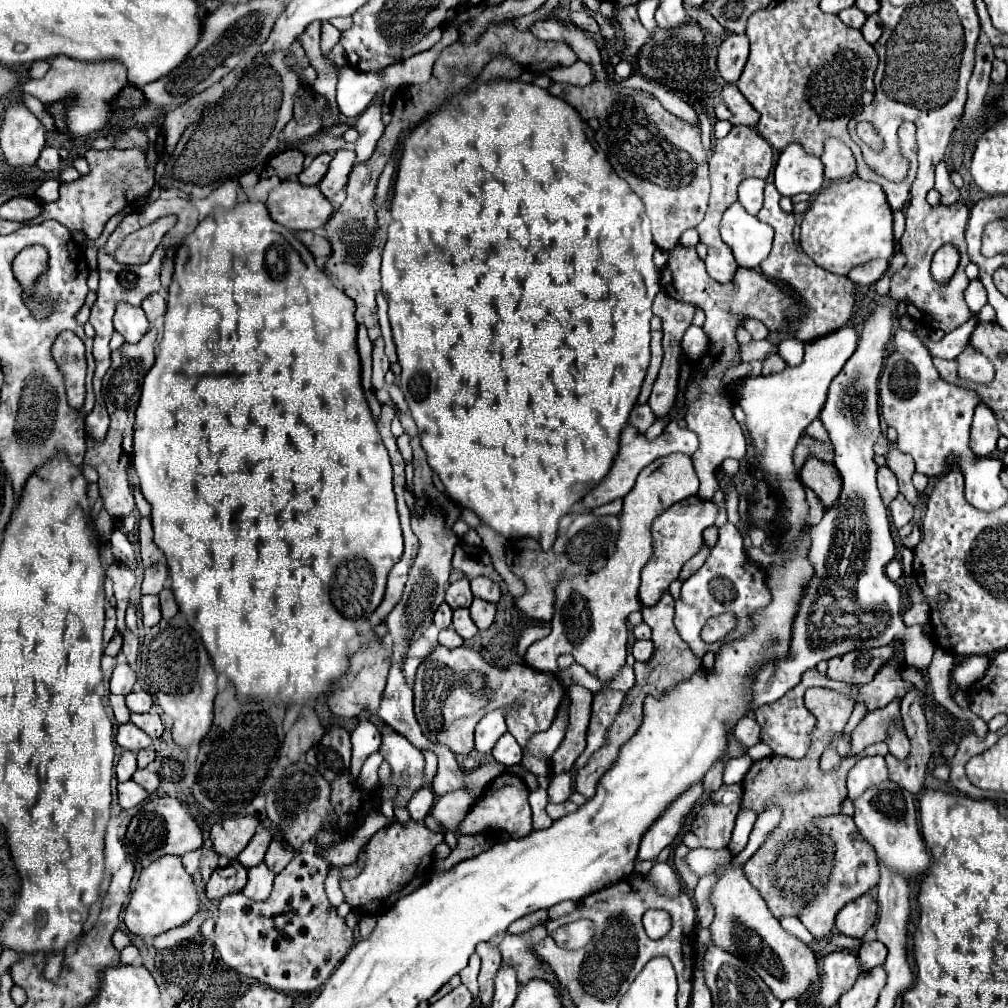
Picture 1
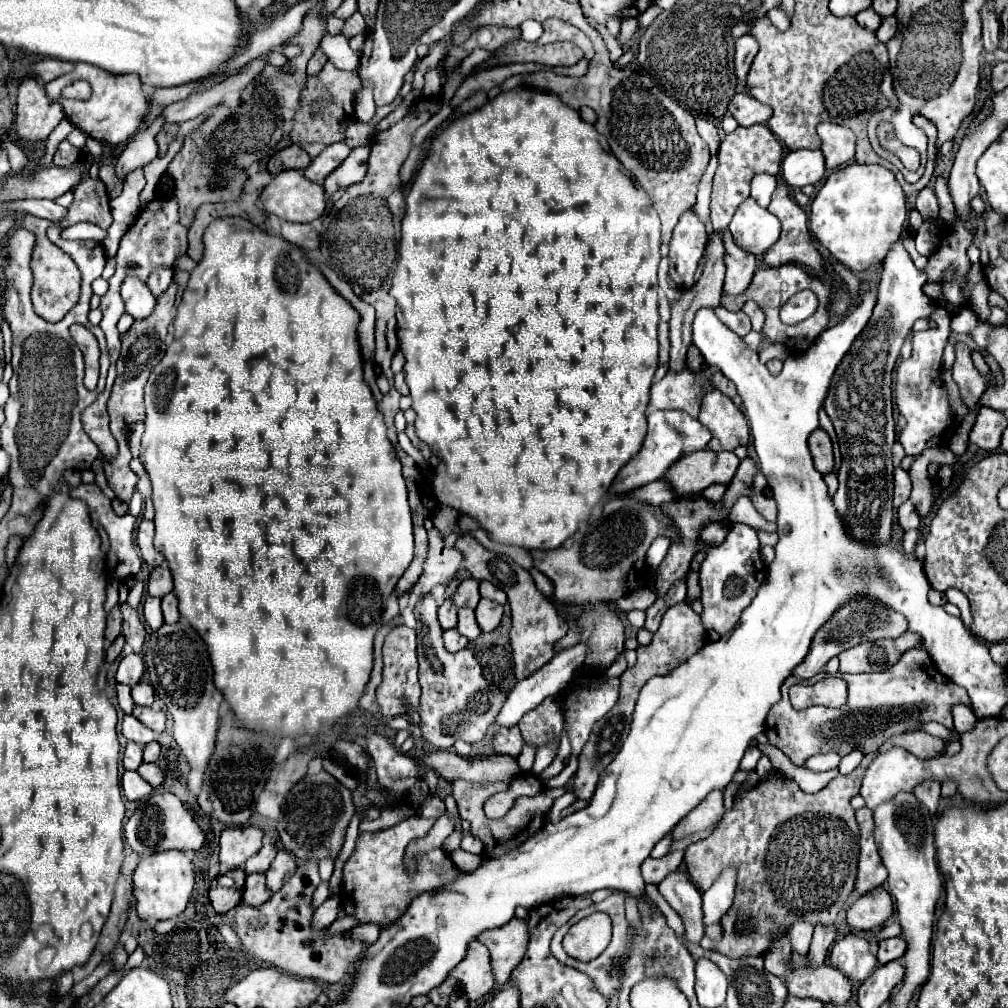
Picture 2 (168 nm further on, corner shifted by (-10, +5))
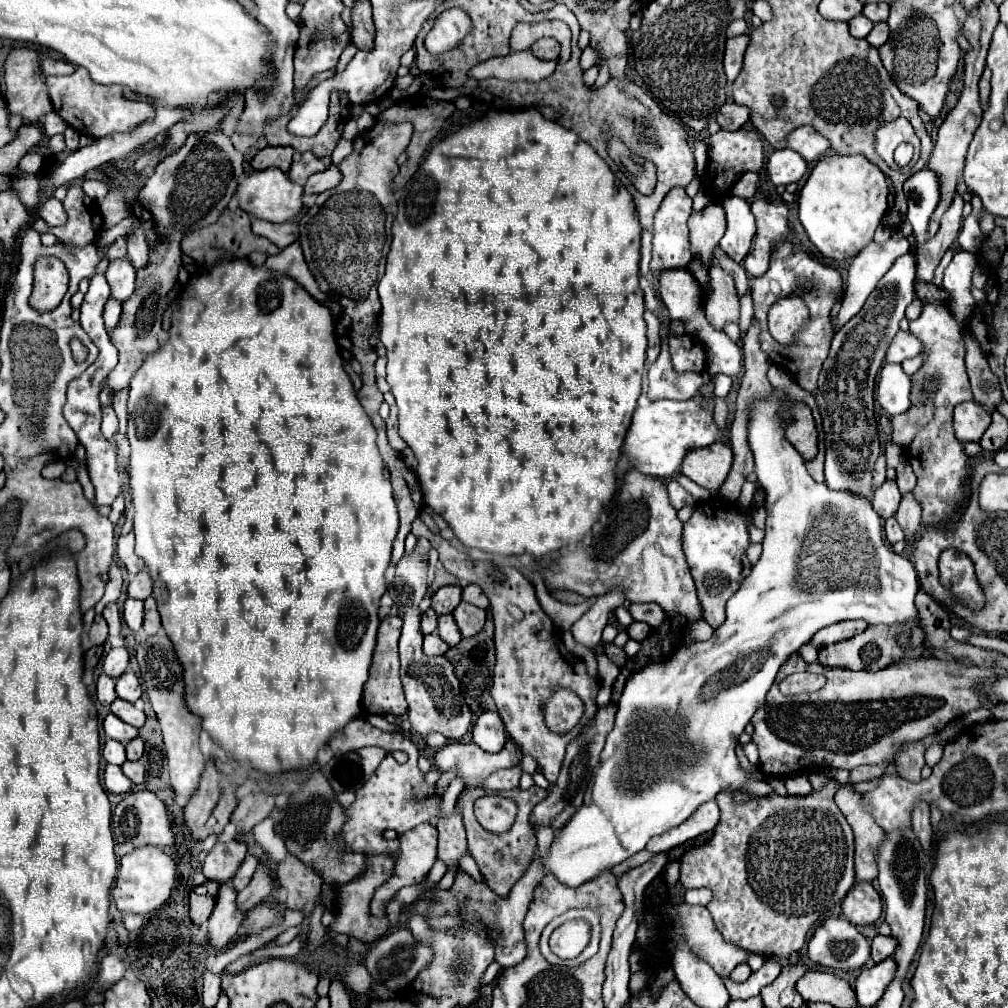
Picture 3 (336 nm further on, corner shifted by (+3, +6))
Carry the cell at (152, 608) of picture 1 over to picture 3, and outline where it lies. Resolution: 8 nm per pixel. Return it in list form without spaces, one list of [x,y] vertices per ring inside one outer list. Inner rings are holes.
[[[127,599],[123,607],[123,619],[133,631],[139,631],[143,625],[143,601]]]

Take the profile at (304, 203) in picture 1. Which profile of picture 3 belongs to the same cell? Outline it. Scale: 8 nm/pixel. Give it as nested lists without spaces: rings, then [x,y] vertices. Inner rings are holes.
[[[265,169],[265,171],[257,171],[245,177],[237,187],[237,195],[239,195],[239,207],[243,211],[247,211],[249,215],[255,215],[257,219],[265,219],[271,223],[285,223],[293,219],[303,207],[301,203],[303,187],[293,183],[287,177],[287,173],[283,173],[281,169]]]

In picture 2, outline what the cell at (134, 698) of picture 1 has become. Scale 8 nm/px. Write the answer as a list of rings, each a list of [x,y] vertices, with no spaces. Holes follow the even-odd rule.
[[[138,682],[136,686],[132,686],[132,698],[140,706],[152,706],[152,702],[154,702],[154,688],[150,684],[146,684],[146,682]]]

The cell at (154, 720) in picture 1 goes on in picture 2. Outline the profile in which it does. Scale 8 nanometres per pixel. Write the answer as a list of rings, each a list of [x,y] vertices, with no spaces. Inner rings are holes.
[[[134,706],[132,716],[138,718],[144,726],[148,726],[154,732],[164,732],[164,728],[166,728],[166,714],[160,710],[152,710],[146,706]]]

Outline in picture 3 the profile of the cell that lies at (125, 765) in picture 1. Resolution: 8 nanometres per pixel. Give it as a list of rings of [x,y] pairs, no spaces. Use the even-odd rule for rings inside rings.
[[[109,739],[103,747],[103,757],[107,763],[113,763],[113,765],[123,765],[127,761],[125,757],[125,747],[119,743],[119,741],[113,741]]]

